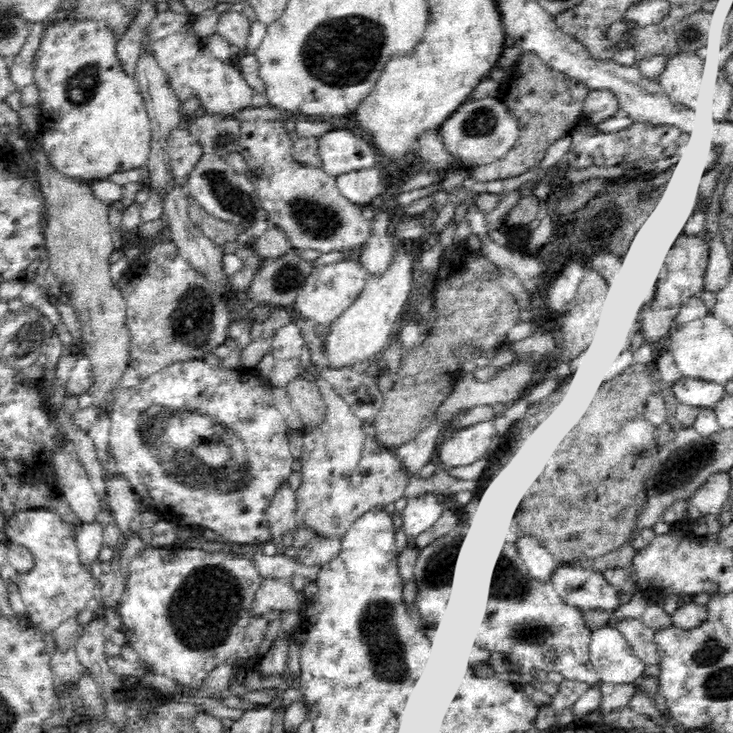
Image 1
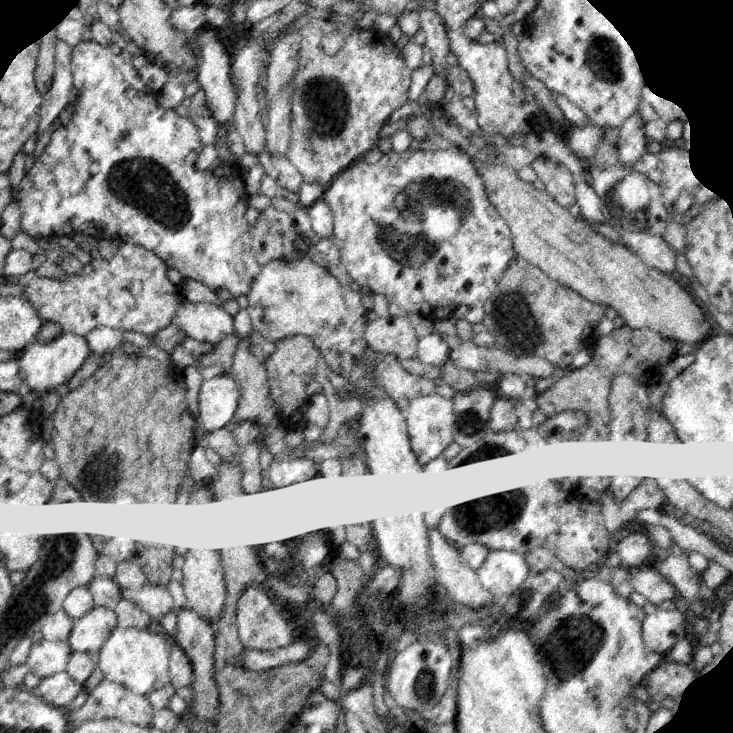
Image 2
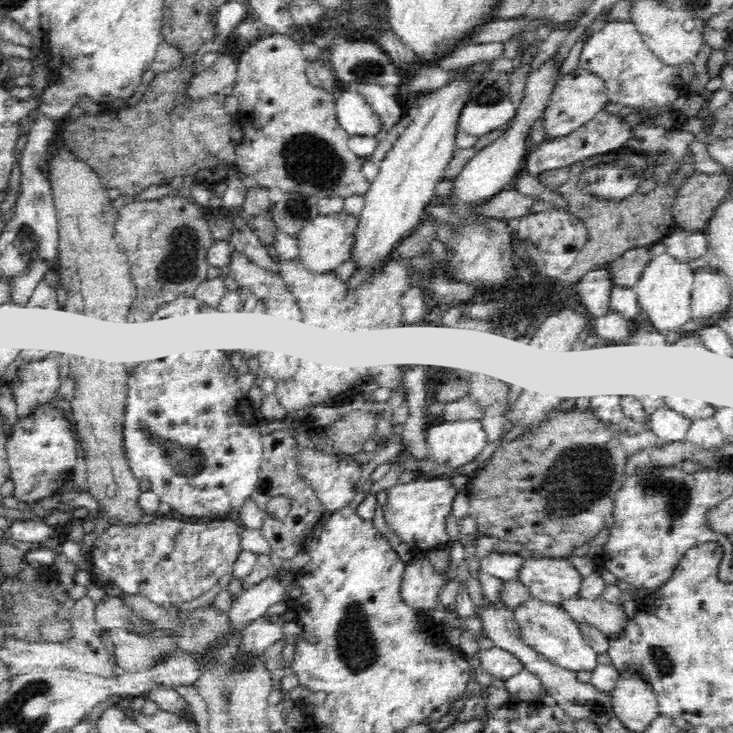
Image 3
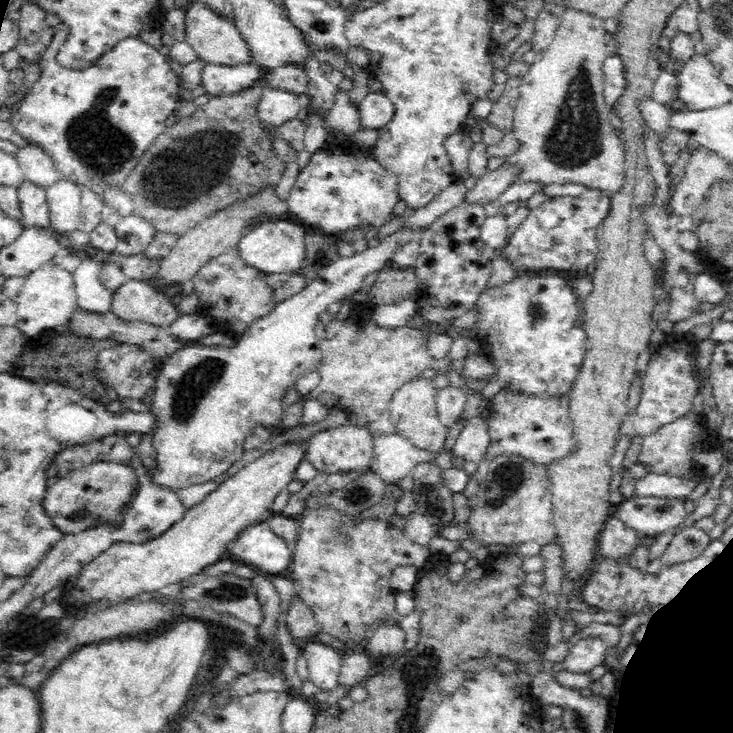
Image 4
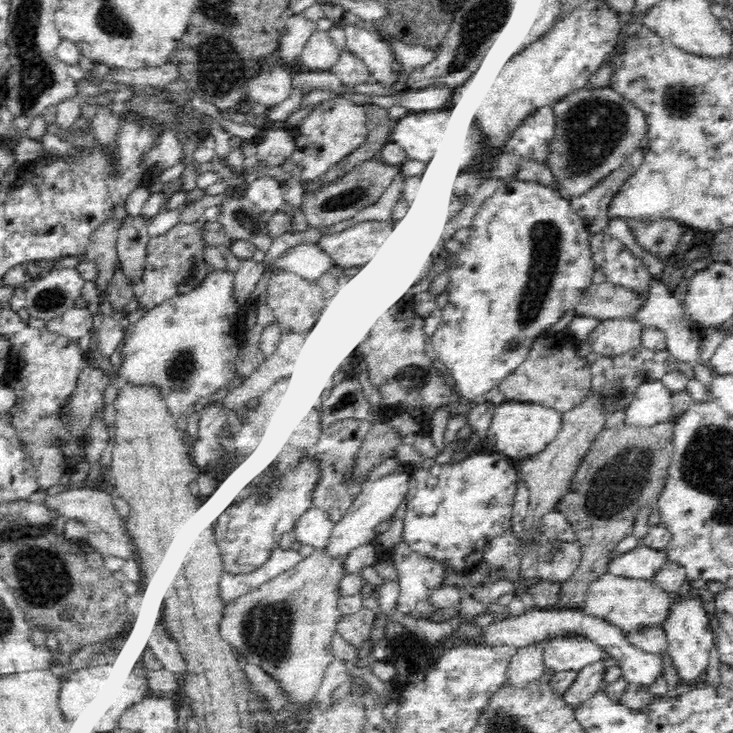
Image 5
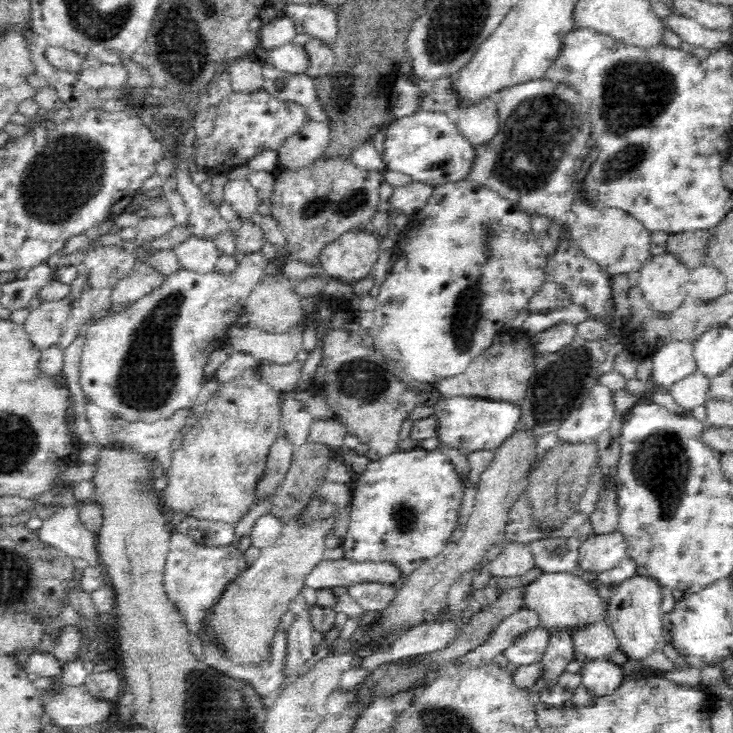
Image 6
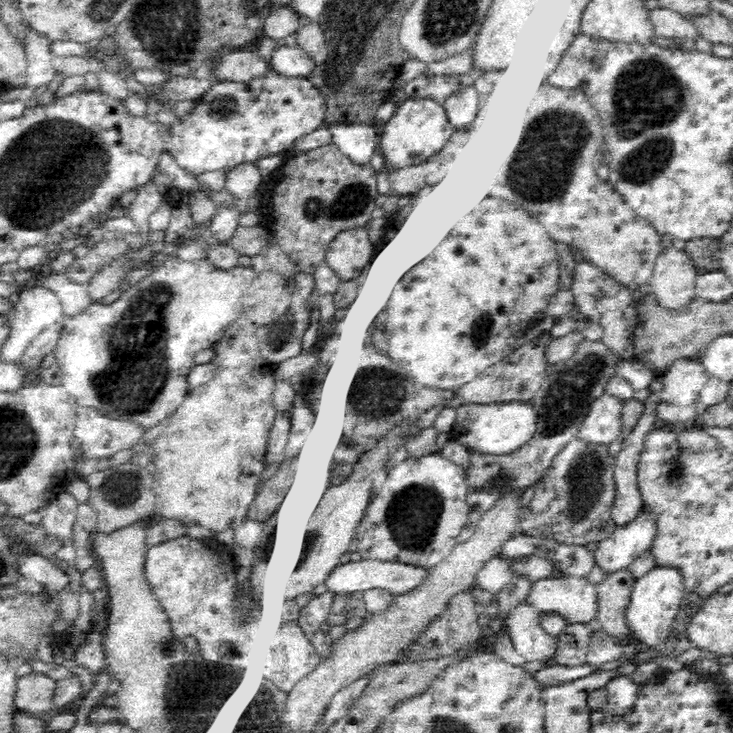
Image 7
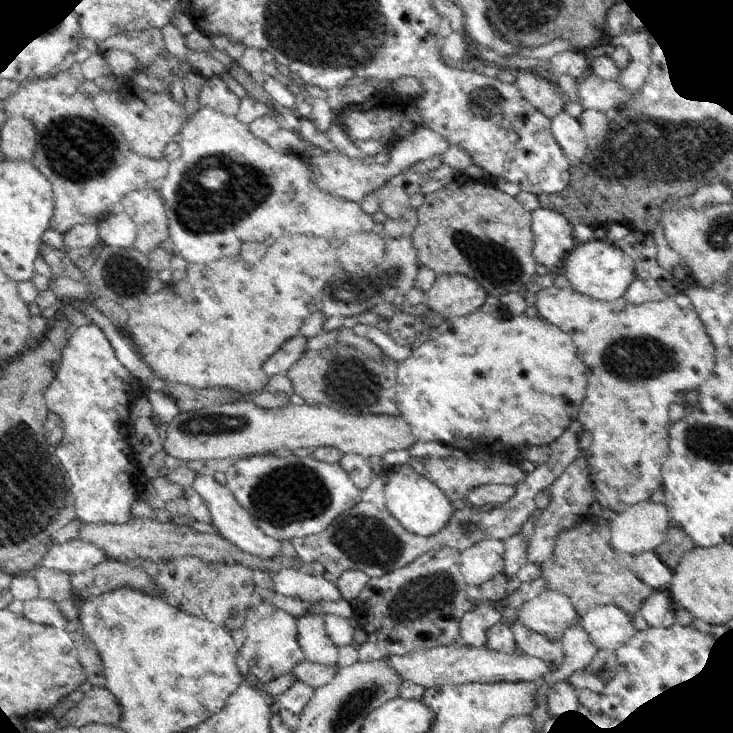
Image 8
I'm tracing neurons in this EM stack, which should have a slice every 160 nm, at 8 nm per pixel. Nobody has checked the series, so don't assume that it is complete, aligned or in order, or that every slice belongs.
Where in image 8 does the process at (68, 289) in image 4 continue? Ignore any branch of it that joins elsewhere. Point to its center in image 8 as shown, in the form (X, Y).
(641, 528)

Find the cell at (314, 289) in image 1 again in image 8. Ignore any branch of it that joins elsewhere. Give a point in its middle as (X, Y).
(451, 296)

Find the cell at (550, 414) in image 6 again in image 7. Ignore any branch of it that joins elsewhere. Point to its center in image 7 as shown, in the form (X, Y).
(562, 401)

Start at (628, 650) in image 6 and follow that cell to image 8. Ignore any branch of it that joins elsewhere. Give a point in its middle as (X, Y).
(401, 723)

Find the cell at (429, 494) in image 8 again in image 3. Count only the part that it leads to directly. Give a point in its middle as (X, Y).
(454, 444)

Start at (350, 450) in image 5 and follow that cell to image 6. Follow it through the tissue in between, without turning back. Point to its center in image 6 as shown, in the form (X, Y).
(296, 420)

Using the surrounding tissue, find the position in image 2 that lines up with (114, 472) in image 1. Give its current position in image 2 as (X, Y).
(463, 152)

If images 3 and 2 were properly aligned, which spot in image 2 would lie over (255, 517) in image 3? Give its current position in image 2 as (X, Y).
(309, 218)

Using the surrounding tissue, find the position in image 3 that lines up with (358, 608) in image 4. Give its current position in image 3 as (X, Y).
(268, 88)

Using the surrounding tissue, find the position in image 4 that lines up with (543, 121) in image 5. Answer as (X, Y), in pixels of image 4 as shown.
(144, 527)

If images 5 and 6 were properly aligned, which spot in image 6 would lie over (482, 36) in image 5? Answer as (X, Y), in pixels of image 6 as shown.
(453, 43)

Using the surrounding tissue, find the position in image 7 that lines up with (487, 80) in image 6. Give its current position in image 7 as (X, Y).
(471, 73)

